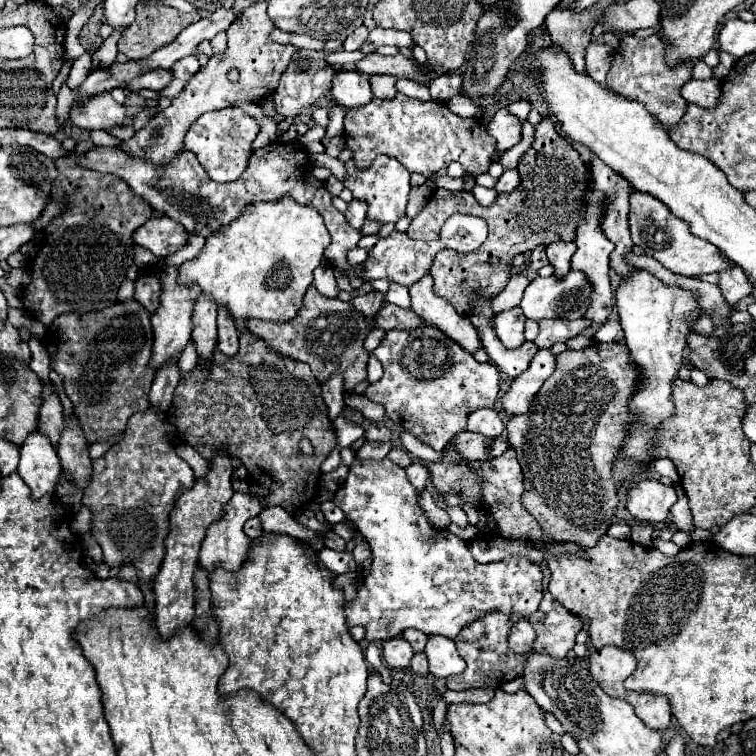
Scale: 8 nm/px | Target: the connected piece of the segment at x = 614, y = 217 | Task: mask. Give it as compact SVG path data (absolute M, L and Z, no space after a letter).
M591 155L591 171L593 171L593 185L595 185L595 189L599 189L599 191L603 191L607 197L609 197L609 201L607 201L607 211L605 211L605 217L603 217L603 231L605 231L605 235L607 235L607 239L611 241L611 243L615 243L615 251L613 251L613 255L611 255L611 267L617 271L617 275L627 275L629 271L633 271L633 267L631 265L627 265L625 261L623 261L623 255L627 253L627 251L631 251L631 247L633 247L633 241L631 241L631 235L629 235L629 223L627 223L627 215L629 215L629 183L627 183L627 179L625 177L621 177L619 173L615 173L611 167L607 167L599 157L595 157L595 155Z

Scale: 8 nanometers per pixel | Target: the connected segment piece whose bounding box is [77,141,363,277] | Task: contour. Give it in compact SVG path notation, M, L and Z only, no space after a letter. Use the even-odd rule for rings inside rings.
M275 141L263 149L253 151L249 167L245 169L241 179L237 179L233 183L217 183L217 181L209 179L209 175L199 165L195 155L187 153L187 151L179 153L173 161L169 161L169 165L159 167L149 161L135 159L117 147L93 147L93 149L89 149L89 153L85 153L77 159L77 165L89 167L99 173L117 175L139 197L143 197L155 211L161 211L163 215L181 223L187 229L187 233L197 233L203 237L209 237L211 233L215 233L223 225L237 219L249 203L273 201L273 199L281 199L283 195L291 195L293 199L297 199L297 203L315 207L323 215L327 231L331 235L331 245L325 249L325 261L329 265L339 265L343 269L349 269L353 277L357 277L357 273L361 271L359 265L351 267L345 257L349 249L357 247L357 241L363 237L361 231L353 229L345 221L345 215L335 211L333 197L325 189L325 183L315 179L315 175L313 175L313 163L311 163L307 149L295 141L291 141L291 143L277 143ZM157 175L163 175L163 185L161 185L161 177L157 179Z

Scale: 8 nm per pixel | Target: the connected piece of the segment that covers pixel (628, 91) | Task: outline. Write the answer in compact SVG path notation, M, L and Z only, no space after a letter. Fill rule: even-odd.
M627 35L621 39L619 47L613 53L611 71L607 75L607 85L631 99L639 99L645 107L663 123L669 131L675 127L677 119L685 113L687 101L681 97L681 87L691 79L693 63L681 63L681 67L667 67L665 63L665 41L659 37L639 39L635 35Z

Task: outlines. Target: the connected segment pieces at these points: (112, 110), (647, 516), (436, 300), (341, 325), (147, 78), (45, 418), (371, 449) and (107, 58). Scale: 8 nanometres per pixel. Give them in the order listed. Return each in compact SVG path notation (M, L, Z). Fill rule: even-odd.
M111 93L95 95L89 103L83 103L81 109L69 113L69 121L81 129L109 129L113 125L123 125L125 107L115 103Z
M643 479L627 491L627 509L633 517L659 523L669 515L671 505L677 501L677 493L671 485L663 485L655 479Z
M431 275L419 279L415 285L411 285L409 295L411 295L413 311L425 323L439 327L445 335L449 335L449 339L453 339L455 343L461 343L461 347L465 347L465 351L469 351L471 355L477 353L479 335L477 335L475 327L471 325L469 319L459 315L447 299L437 297L433 293Z
M313 285L307 289L303 307L295 319L285 323L247 319L247 329L257 337L265 339L265 343L269 343L269 347L273 347L277 353L307 363L319 383L323 383L329 373L341 373L345 377L345 391L351 393L355 385L367 379L369 353L363 347L363 341L371 329L367 327L365 317L355 311L351 303L323 297Z
M157 67L155 71L147 71L147 73L139 75L137 79L131 79L131 81L125 85L125 89L127 89L127 91L133 91L133 93L137 93L137 91L141 91L141 89L161 91L163 87L169 85L171 77L173 77L171 71L165 71L165 69Z
M43 383L43 403L41 403L37 429L43 435L49 435L53 447L57 447L57 439L63 431L63 405L49 383Z
M367 441L361 449L359 449L359 453L357 453L357 457L359 459L385 459L387 457L387 453L393 449L393 443L389 441L389 443L371 443L371 441Z
M124 29L114 31L101 45L101 48L92 54L92 70L98 70L103 65L111 65L118 53L117 43Z

